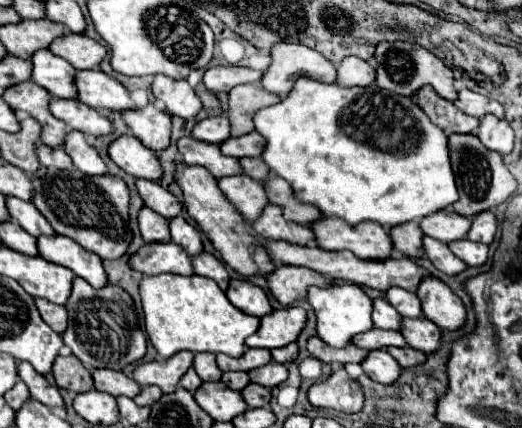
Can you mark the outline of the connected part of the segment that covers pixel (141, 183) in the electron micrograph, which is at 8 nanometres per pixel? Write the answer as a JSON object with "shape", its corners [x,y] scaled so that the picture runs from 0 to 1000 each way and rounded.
{"shape":[[[262,421],[262,444],[278,472],[282,486],[297,491],[301,500],[316,505],[320,514],[331,514],[335,505],[347,500],[351,477],[343,472],[343,463],[335,463],[324,444],[316,444],[305,425],[289,425],[289,421]]]}

